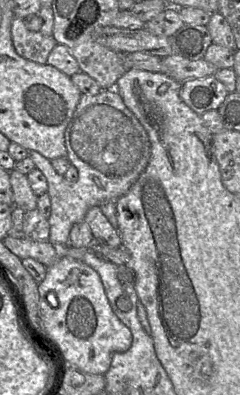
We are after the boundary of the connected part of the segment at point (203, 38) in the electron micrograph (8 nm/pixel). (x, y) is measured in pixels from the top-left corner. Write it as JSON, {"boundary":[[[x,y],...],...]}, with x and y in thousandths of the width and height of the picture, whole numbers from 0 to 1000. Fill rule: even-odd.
{"boundary":[[[767,61],[725,89],[700,94],[717,139],[746,139],[796,154],[854,142],[883,96],[863,66]]]}

